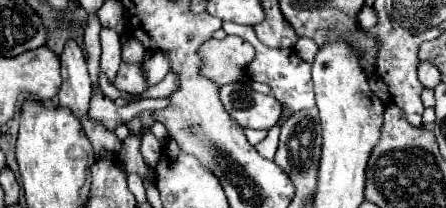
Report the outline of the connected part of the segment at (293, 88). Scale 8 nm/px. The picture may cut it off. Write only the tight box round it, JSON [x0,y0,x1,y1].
[223,22,315,114]

